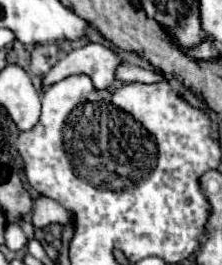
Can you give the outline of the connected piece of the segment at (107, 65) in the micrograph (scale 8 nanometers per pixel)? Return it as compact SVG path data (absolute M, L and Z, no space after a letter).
M84 44L66 52L54 68L42 78L44 86L50 86L58 80L64 80L72 74L88 74L98 90L106 90L116 80L116 68L122 64L122 58L116 50L104 44Z

